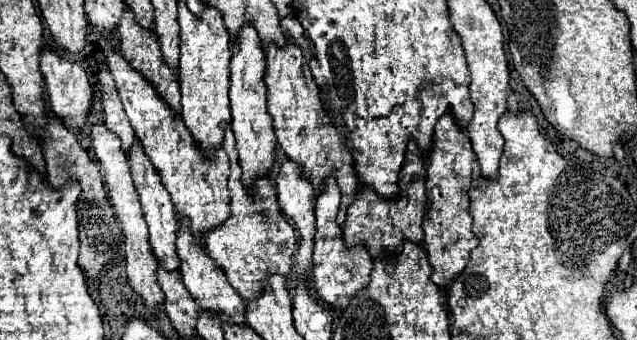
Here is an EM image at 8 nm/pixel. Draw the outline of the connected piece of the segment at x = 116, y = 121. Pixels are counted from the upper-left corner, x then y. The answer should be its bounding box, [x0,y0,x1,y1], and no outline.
[97,61,135,153]

